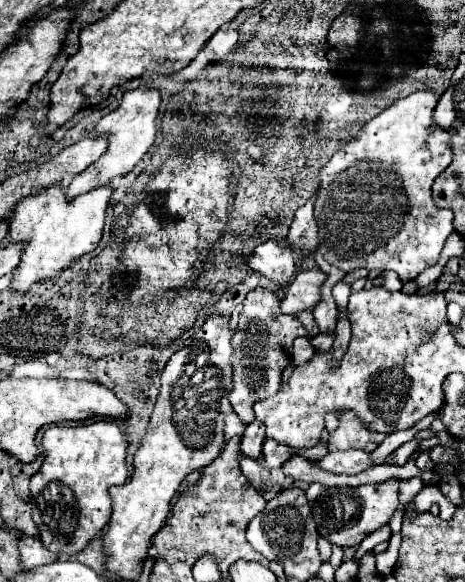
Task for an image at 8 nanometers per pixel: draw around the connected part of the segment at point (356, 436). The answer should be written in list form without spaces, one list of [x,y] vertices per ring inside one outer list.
[[[338,413],[338,421],[338,427],[328,439],[330,451],[360,449],[371,453],[387,437],[385,433],[368,429],[359,417],[354,417],[354,413]]]

